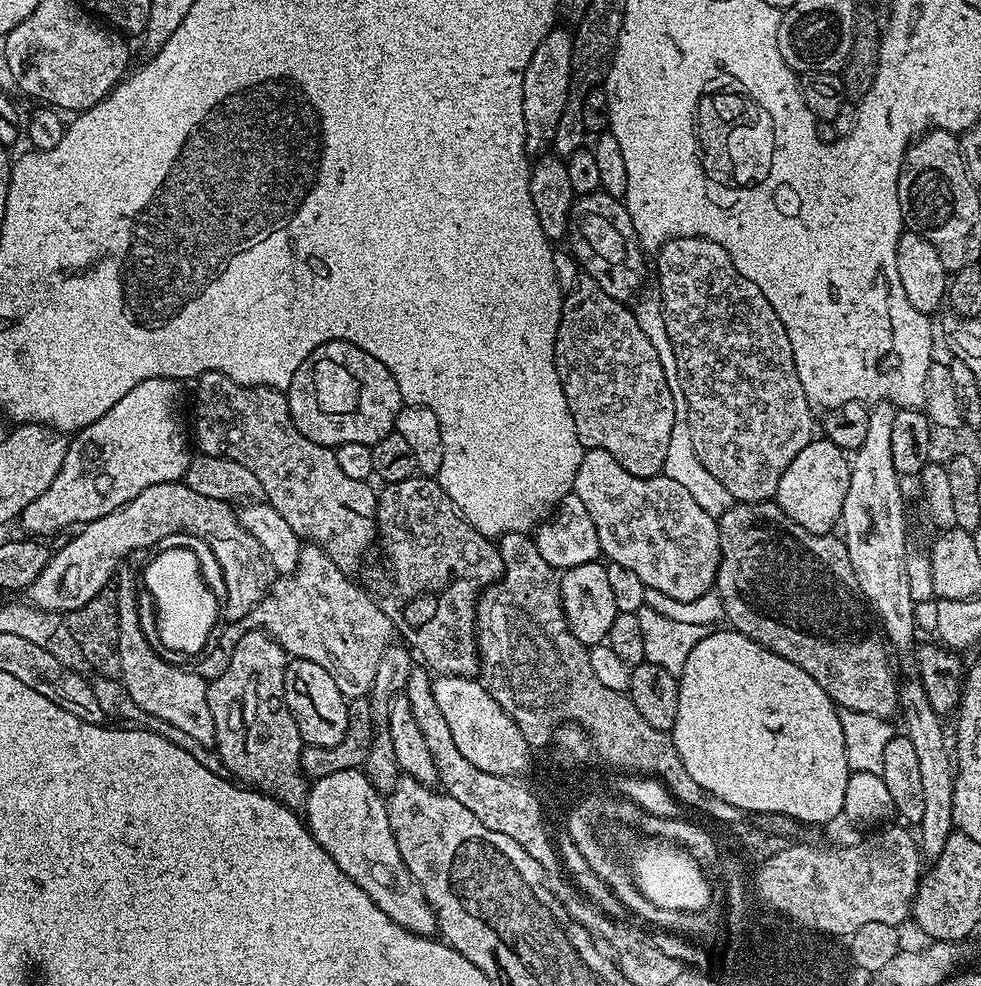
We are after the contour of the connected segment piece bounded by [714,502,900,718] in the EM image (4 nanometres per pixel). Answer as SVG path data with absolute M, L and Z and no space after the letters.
M774 502L733 503L731 508L727 508L719 516L718 523L720 525L720 561L718 562L714 591L722 598L724 620L727 623L732 623L729 625L735 631L746 634L746 638L766 646L774 654L778 654L782 658L794 662L794 666L806 670L806 674L810 674L810 678L814 678L814 682L818 682L818 686L822 686L822 690L826 690L828 697L840 708L848 708L851 712L874 714L885 718L892 718L892 715L895 717L900 703L900 693L898 691L898 679L896 680L895 674L892 673L892 660L888 657L889 645L883 635L880 635L881 637L872 636L874 620L866 607L864 597L860 594L858 578L854 578L854 570L850 566L850 554L846 550L843 539L836 534L814 534L810 530L798 526L798 522L794 522L794 518L786 515Z

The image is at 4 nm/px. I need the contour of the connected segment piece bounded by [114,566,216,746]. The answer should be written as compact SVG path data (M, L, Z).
M128 566L121 567L117 571L114 577L114 587L116 590L116 601L118 602L118 646L116 647L116 653L120 659L120 671L122 673L122 683L124 689L130 694L130 698L134 698L134 702L142 709L146 710L146 714L154 714L154 718L162 718L166 722L170 722L170 726L177 732L185 732L189 736L189 741L192 744L207 744L209 746L215 745L216 743L216 731L214 730L214 714L210 714L210 702L208 701L208 686L209 681L202 679L195 670L189 670L188 672L184 668L179 668L176 664L171 664L168 660L163 660L158 653L152 649L152 644L150 641L144 637L144 624L140 621L140 600L136 597L136 582L138 586L138 580L132 577L132 572L128 569Z

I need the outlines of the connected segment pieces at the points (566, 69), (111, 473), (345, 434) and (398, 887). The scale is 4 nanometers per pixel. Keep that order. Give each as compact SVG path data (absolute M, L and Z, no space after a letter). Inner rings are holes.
M554 26L542 38L534 58L524 71L522 82L522 118L524 119L524 150L528 154L540 154L551 149L554 130L558 130L558 118L566 110L568 87L571 82L571 48L573 33Z
M155 376L146 378L146 382L138 382L130 394L126 394L98 422L87 424L75 433L68 441L66 458L62 458L62 470L58 470L54 482L22 510L18 518L19 523L24 523L25 533L36 538L49 538L55 532L68 528L71 524L83 526L126 506L142 490L159 484L174 484L183 481L186 466L190 459L190 428L186 423L186 404L180 401L181 381Z
M331 340L315 348L294 370L294 378L286 390L290 418L294 418L294 426L310 438L310 442L318 442L322 446L335 449L339 444L346 442L362 442L363 444L376 444L386 434L390 434L396 426L396 419L405 402L398 390L398 382L378 362L378 358L370 358L367 348L359 348L345 340Z
M360 768L350 770L338 770L338 774L326 774L326 778L318 778L311 781L308 790L308 800L302 809L306 817L306 823L312 837L322 846L334 862L338 862L338 870L354 882L354 886L362 886L366 894L398 926L413 932L415 936L427 936L429 938L437 935L436 916L432 913L432 908L426 902L426 896L422 894L422 888L406 870L406 862L402 862L402 854L398 854L398 842L394 842L394 830L390 830L390 818L388 817L388 806L385 797L368 781Z

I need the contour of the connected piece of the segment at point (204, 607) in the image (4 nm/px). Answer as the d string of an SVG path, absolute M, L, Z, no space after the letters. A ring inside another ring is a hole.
M170 546L164 550L159 549L154 555L156 555L148 564L145 572L144 572L144 580L142 576L142 582L144 585L144 582L146 584L146 588L151 596L151 598L154 600L154 604L156 606L156 614L158 616L158 636L163 644L163 646L172 651L176 652L178 654L194 654L193 656L199 655L200 653L203 653L207 646L209 645L209 638L212 634L212 630L216 624L216 620L219 621L220 618L220 602L219 599L215 598L213 592L210 590L209 586L206 584L206 580L202 574L202 562L200 560L199 554L192 548L188 546Z

